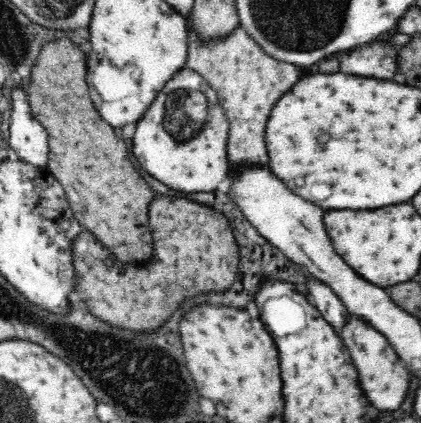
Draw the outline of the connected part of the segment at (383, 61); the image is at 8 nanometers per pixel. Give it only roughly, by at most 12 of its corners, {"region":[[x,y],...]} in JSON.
{"region":[[383,38],[340,56],[340,72],[390,78],[396,46]]}

